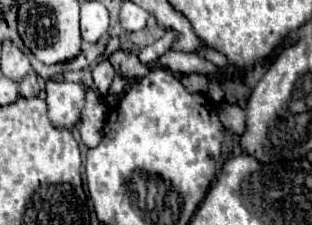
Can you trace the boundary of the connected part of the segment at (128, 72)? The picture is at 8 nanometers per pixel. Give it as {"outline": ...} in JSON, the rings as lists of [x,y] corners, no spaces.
{"outline":[[[115,50],[111,56],[109,56],[109,62],[115,66],[115,70],[125,76],[127,80],[131,78],[141,78],[149,72],[149,66],[141,64],[139,58],[135,54],[129,54],[129,52],[123,52],[123,50]]]}

